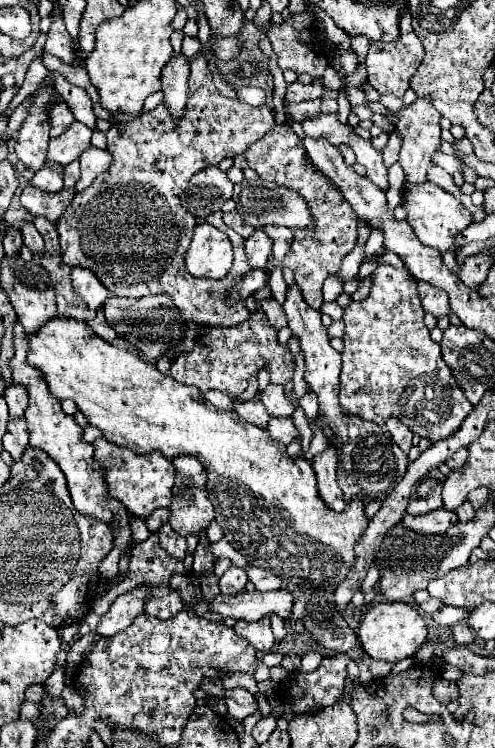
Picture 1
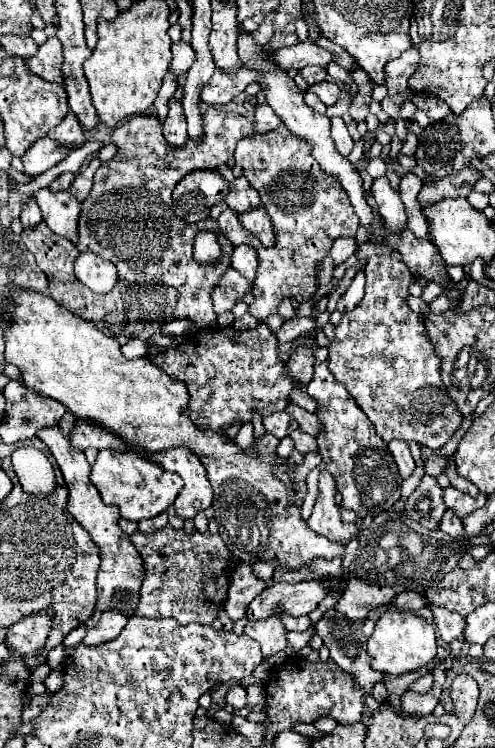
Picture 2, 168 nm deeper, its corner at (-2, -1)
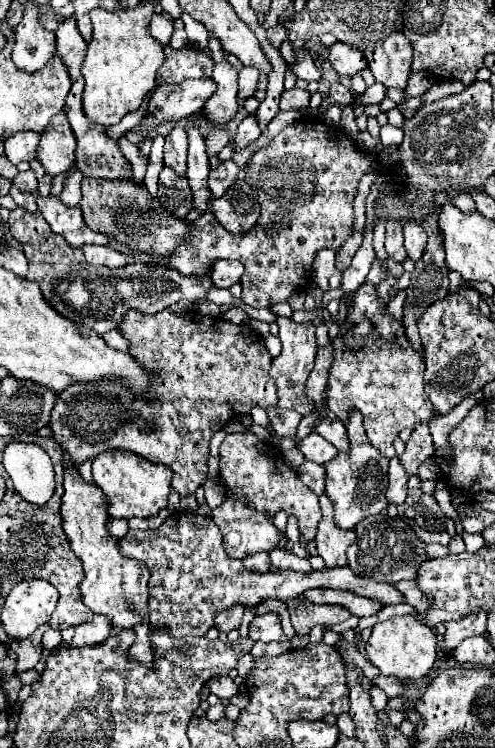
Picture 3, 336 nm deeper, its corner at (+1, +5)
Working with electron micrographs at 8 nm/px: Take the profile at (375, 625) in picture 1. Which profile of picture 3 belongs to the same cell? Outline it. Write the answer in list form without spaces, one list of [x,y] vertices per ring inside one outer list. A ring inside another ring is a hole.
[[[403,615],[377,623],[373,627],[369,641],[365,643],[365,651],[367,651],[367,659],[383,675],[395,675],[401,681],[413,681],[427,675],[429,669],[433,667],[437,655],[437,637],[435,631],[425,623],[421,623],[415,615]]]

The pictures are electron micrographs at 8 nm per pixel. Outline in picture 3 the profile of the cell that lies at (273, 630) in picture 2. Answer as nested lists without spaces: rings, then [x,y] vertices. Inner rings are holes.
[[[265,613],[255,617],[249,625],[249,637],[253,641],[263,641],[263,643],[287,641],[287,635],[281,629],[281,621],[277,613]]]

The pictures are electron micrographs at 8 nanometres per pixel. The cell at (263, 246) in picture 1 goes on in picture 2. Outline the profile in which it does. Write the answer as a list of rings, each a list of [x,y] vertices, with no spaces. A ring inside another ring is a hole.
[[[238,245],[234,247],[232,255],[230,255],[230,265],[248,281],[254,281],[256,277],[256,267],[258,267],[258,259],[256,259],[256,251],[248,245]]]

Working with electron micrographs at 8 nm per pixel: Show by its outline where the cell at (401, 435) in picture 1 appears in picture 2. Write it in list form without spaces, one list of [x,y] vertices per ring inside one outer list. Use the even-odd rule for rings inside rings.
[[[390,441],[388,443],[388,449],[390,449],[390,453],[392,453],[392,457],[394,457],[396,465],[398,465],[400,477],[402,479],[408,479],[412,475],[414,467],[416,467],[416,463],[412,459],[412,453],[410,453],[406,441]]]

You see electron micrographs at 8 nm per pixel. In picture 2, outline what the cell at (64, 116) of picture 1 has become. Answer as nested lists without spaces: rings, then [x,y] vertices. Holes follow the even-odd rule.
[[[68,113],[60,125],[56,125],[50,133],[48,133],[50,139],[54,139],[56,143],[64,145],[64,147],[82,147],[86,137],[84,137],[84,131],[76,119],[76,115]]]

